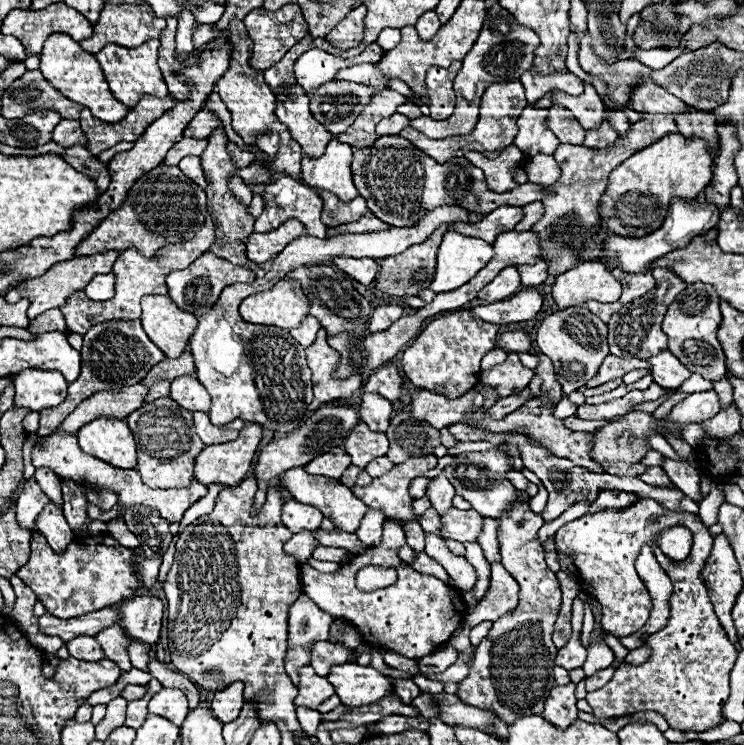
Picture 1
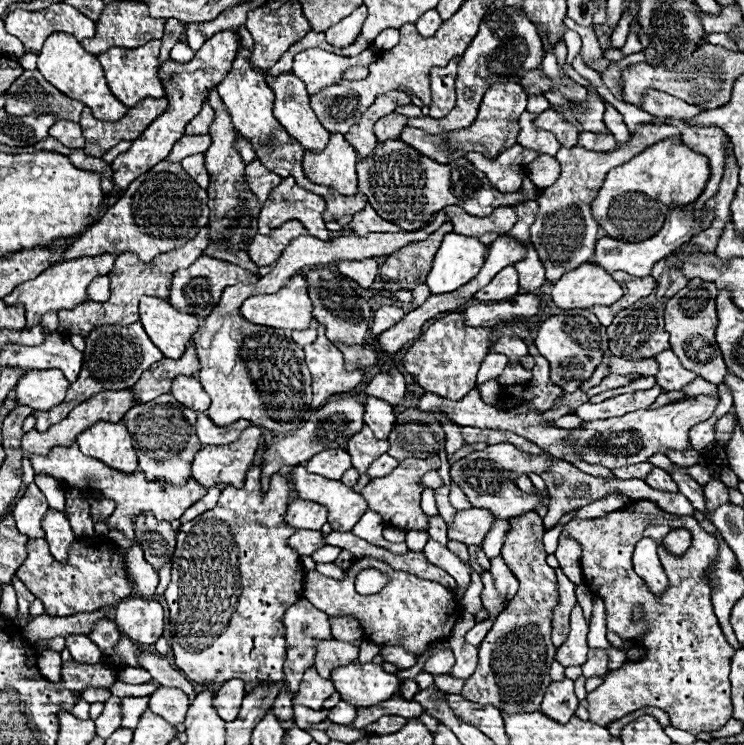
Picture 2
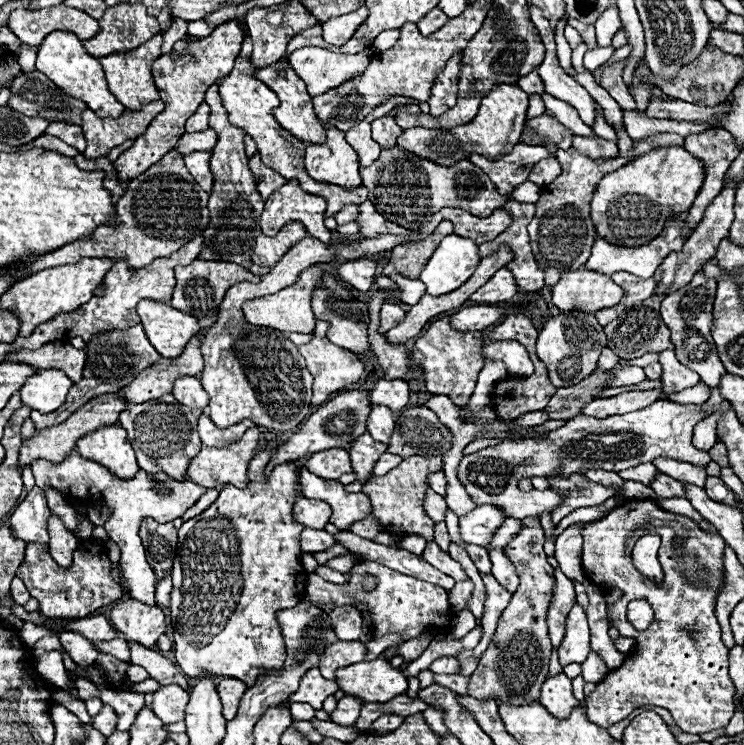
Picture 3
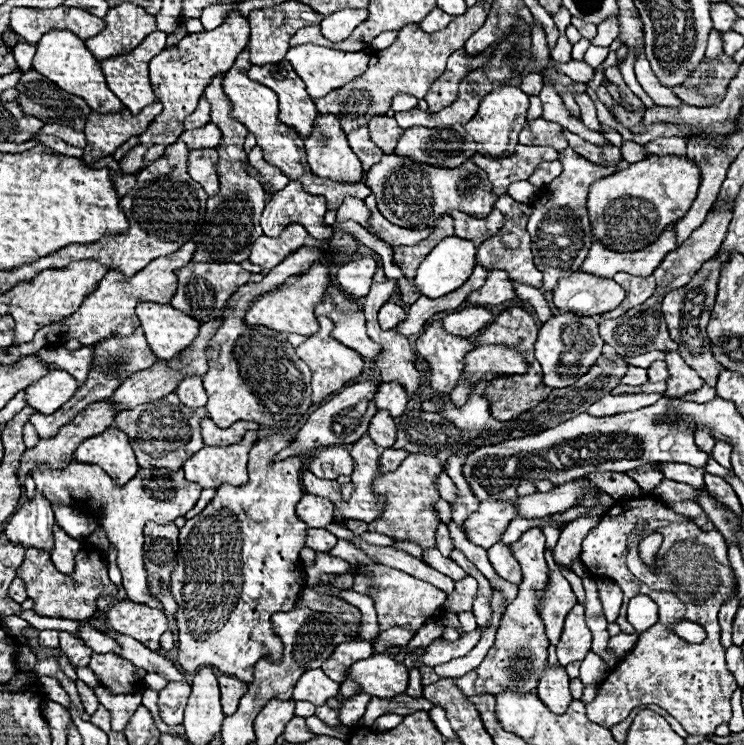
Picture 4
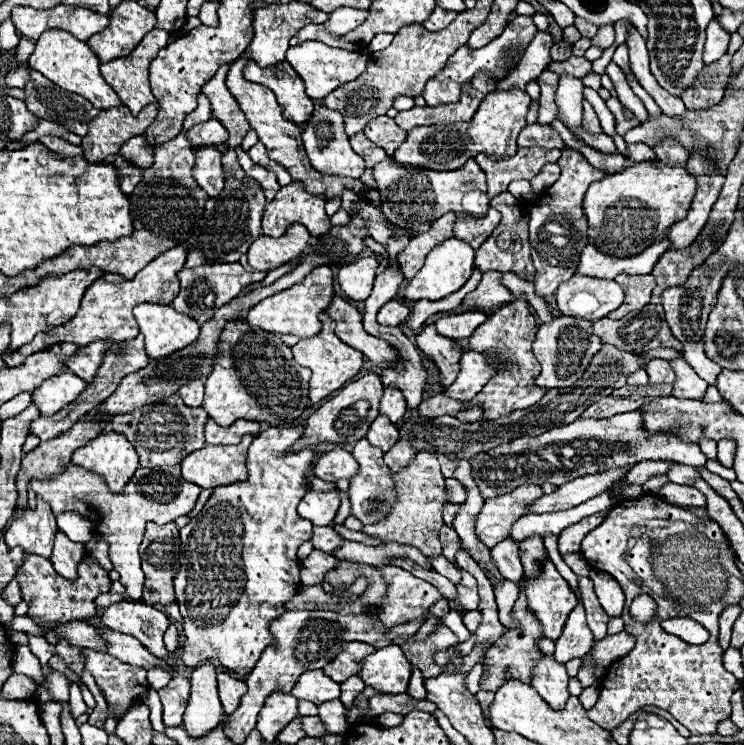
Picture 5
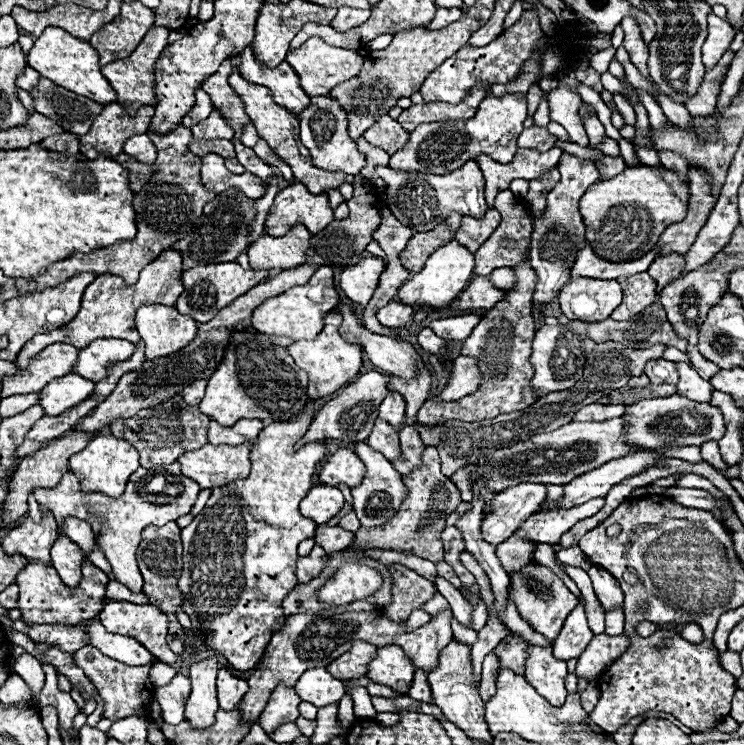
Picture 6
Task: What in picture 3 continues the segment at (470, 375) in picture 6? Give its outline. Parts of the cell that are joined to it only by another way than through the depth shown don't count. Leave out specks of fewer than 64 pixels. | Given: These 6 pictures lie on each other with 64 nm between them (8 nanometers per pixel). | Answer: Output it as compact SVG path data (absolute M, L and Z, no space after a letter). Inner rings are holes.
M518 342L486 344L482 348L482 358L484 358L484 364L486 362L496 362L496 360L504 362L508 374L516 374L516 376L528 376L534 370L534 366L528 358L528 352Z

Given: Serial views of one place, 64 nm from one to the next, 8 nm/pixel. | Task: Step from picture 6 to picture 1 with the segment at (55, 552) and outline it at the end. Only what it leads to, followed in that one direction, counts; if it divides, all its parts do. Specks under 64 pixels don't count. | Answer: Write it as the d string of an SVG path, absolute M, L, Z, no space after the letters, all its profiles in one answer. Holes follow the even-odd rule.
M48 504L42 510L40 518L36 520L36 526L38 526L38 532L46 536L50 548L56 554L64 554L66 546L74 540L74 532L70 530L70 526L62 514L62 508L58 508L58 506Z

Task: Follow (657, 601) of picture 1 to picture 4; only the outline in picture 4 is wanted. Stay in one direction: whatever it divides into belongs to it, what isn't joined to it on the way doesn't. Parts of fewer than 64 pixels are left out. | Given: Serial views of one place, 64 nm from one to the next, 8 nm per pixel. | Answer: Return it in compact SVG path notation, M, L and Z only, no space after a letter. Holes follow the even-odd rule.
M650 534L646 540L640 542L640 558L650 568L654 568L654 556L656 556L656 550L660 548L660 544L662 544L662 536L660 534Z

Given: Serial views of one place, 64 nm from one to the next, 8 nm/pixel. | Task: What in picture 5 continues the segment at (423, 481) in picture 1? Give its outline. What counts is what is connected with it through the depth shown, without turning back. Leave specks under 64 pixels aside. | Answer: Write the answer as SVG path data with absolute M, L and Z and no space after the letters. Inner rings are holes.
M446 478L448 490L452 490L452 504L462 504L466 500L466 488L456 478Z

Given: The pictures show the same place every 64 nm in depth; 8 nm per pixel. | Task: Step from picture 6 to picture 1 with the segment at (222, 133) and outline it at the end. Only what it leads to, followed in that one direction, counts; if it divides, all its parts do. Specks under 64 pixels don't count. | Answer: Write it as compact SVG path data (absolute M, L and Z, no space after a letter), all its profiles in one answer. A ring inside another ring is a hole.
M182 138L180 142L176 142L172 146L172 150L166 154L164 158L164 164L166 166L176 166L182 158L186 156L200 156L208 146L208 140L206 138Z

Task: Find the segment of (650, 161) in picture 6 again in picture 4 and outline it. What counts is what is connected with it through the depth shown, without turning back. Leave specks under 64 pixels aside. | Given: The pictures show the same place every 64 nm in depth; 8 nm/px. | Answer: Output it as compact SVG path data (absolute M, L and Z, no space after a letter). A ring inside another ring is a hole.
M622 142L622 156L626 162L634 164L634 162L640 162L644 156L648 156L648 152L636 142Z

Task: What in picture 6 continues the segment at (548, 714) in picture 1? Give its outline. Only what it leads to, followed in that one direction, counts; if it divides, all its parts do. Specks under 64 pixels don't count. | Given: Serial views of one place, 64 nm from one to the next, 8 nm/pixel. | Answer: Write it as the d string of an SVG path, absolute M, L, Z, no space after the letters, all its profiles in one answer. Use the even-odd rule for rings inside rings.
M528 646L524 676L552 706L562 706L568 696L564 688L566 674L566 662L552 656L552 646Z

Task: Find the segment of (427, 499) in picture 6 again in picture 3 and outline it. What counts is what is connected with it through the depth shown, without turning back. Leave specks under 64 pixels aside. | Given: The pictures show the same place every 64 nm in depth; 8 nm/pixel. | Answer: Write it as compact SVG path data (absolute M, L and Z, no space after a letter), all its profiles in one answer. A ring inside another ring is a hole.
M412 456L404 458L400 466L390 470L384 476L372 476L364 484L364 492L372 498L374 516L378 520L380 530L388 534L396 534L400 538L404 536L422 536L426 542L432 542L434 536L434 520L424 512L424 498L428 492L428 474L442 470L442 458L430 458L430 456Z

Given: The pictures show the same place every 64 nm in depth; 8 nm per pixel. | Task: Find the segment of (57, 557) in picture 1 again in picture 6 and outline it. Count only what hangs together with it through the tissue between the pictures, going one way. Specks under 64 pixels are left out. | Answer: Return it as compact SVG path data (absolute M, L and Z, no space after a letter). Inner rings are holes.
M38 562L26 564L26 568L18 574L16 584L20 588L18 608L20 608L20 620L26 624L68 624L76 626L82 620L90 620L104 608L104 592L108 584L108 576L92 566L90 562L84 562L82 566L82 582L76 588L68 588L62 584L60 576L54 568L40 566Z

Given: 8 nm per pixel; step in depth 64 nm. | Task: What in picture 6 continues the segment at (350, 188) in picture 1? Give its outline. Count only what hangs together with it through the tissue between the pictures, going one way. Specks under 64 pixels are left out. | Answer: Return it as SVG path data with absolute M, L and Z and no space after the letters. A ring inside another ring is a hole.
M312 96L308 108L300 114L300 140L310 150L312 160L324 170L342 170L356 176L364 166L366 158L356 150L354 140L348 136L348 118L344 108L332 96Z

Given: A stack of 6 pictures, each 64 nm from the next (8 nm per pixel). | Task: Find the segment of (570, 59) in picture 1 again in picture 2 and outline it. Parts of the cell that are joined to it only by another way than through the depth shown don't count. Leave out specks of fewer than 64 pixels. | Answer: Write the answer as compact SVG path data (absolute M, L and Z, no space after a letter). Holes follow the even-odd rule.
M566 28L563 40L567 47L566 62L572 66L574 58L580 52L582 46L581 38L577 32Z

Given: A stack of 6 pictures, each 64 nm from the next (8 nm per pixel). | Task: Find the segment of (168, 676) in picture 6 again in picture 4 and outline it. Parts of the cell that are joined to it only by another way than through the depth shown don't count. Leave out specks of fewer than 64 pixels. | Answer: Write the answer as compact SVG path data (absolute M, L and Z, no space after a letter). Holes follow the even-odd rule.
M148 672L146 678L144 678L144 688L146 690L162 690L164 686L168 684L168 680L162 676L162 674L154 674L154 672Z

